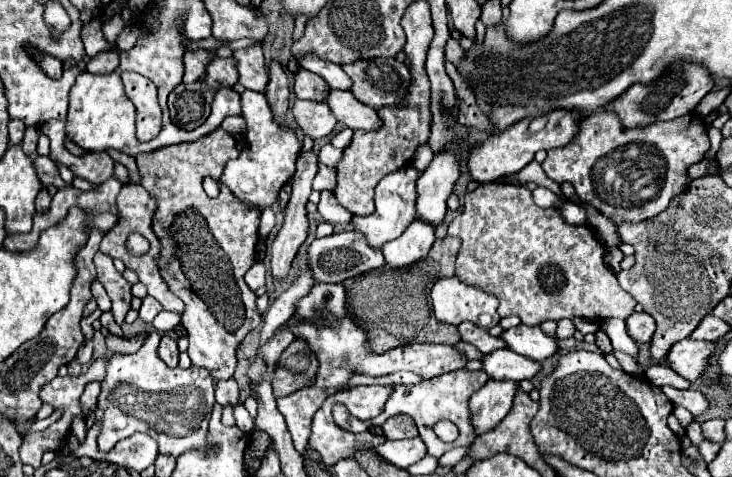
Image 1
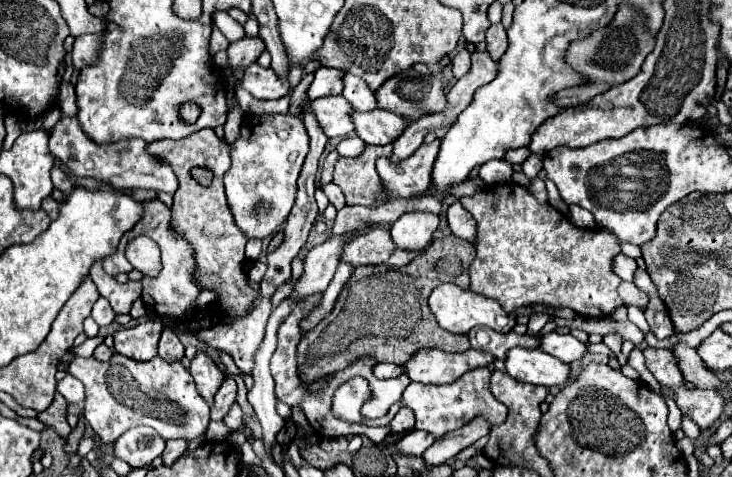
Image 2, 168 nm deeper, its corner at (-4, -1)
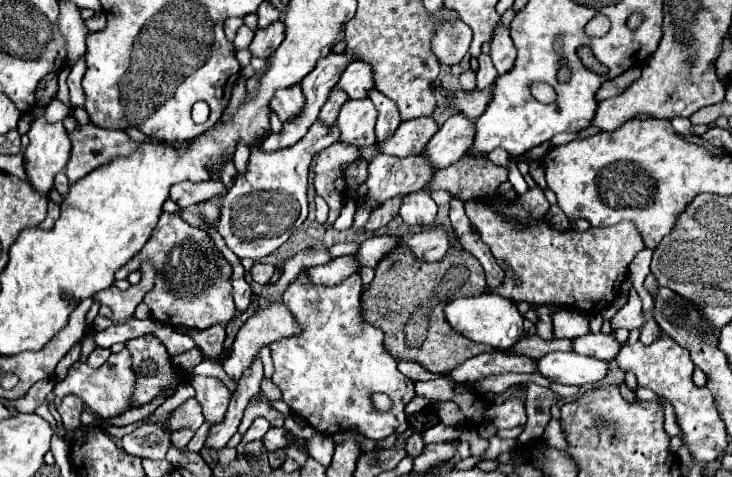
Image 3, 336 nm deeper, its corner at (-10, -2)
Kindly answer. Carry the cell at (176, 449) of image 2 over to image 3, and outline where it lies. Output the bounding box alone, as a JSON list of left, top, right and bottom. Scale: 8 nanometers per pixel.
[171,430,193,450]

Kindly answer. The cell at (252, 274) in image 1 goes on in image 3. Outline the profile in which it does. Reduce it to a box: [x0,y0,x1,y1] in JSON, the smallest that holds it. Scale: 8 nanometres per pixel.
[251,262,275,284]

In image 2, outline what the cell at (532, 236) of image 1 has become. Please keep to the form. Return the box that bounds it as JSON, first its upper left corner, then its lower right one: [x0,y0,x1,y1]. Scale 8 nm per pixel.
[461,183,623,317]

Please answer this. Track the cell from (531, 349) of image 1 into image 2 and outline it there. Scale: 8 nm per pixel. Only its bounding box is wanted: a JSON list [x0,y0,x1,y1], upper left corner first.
[541,333,587,363]

